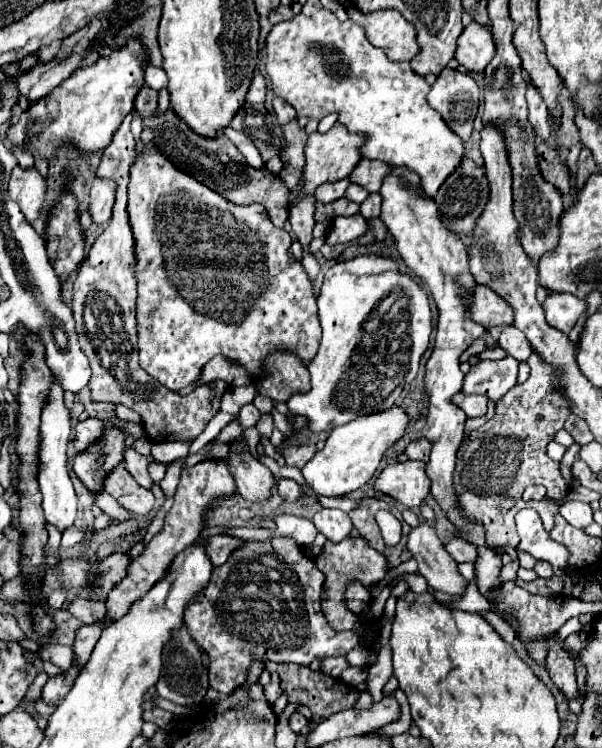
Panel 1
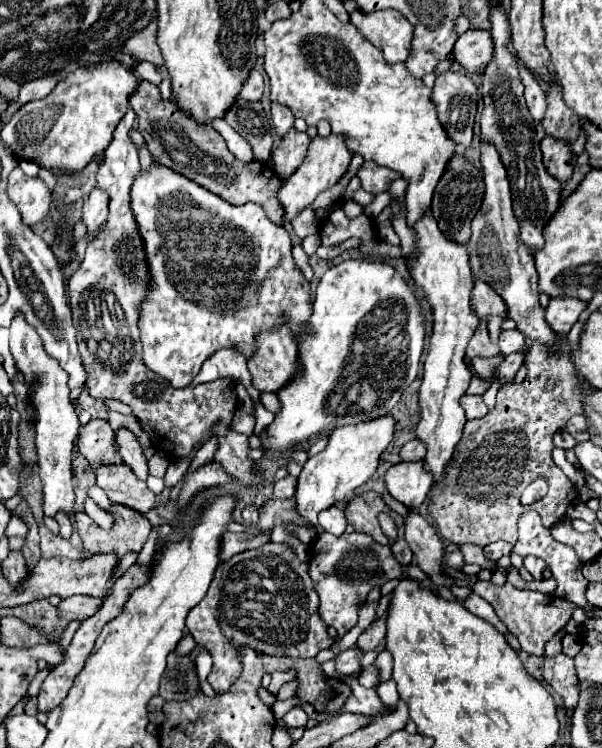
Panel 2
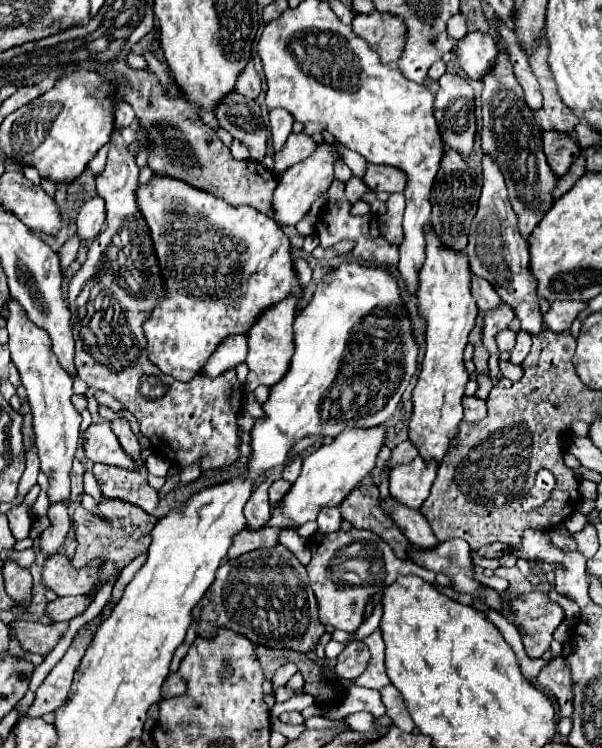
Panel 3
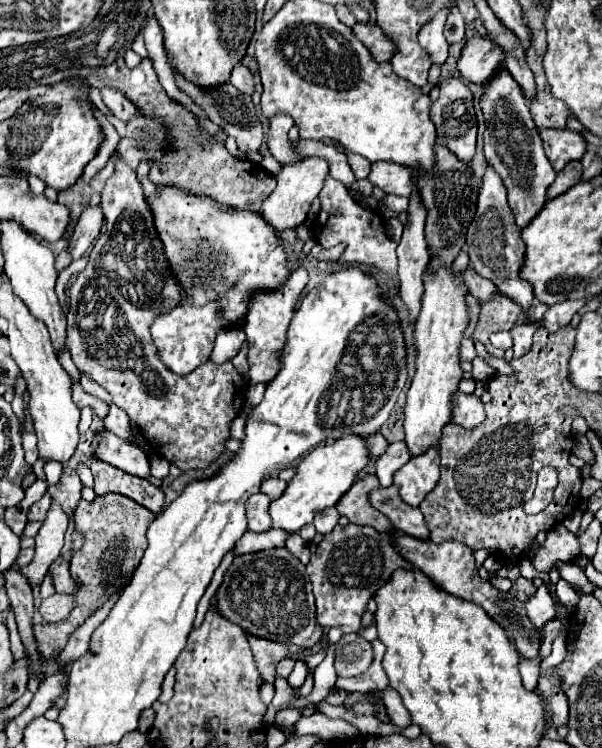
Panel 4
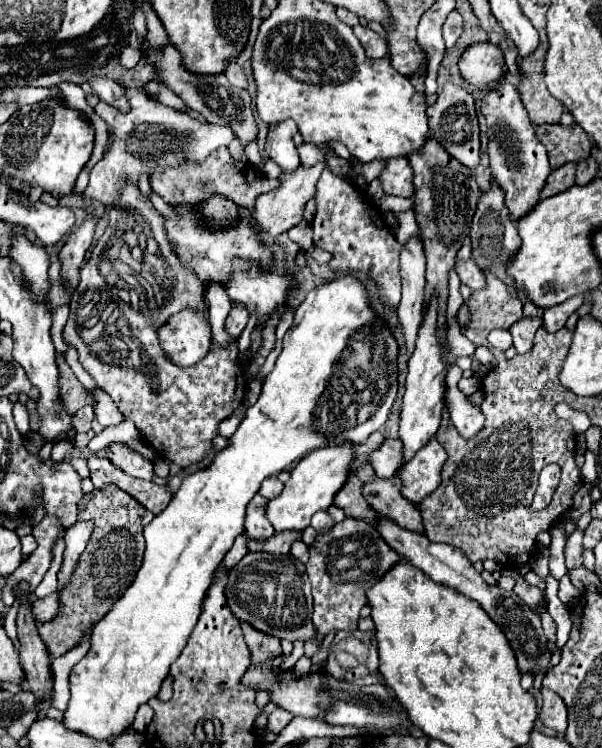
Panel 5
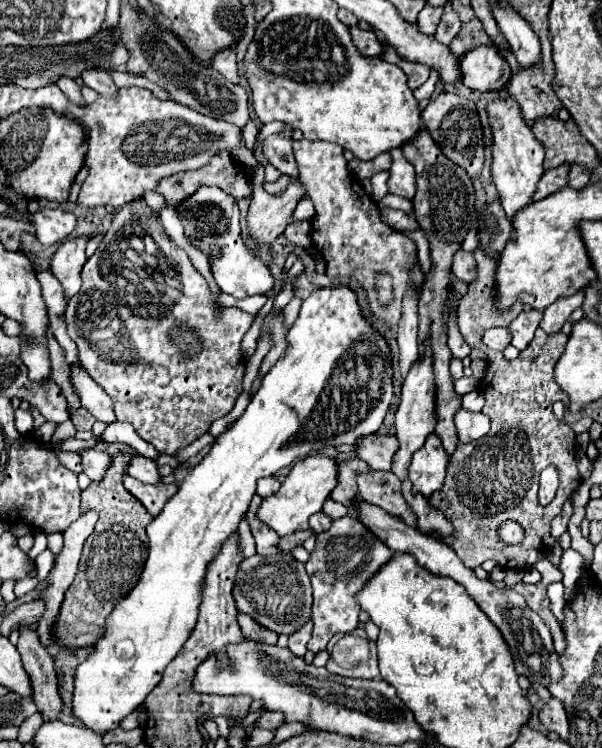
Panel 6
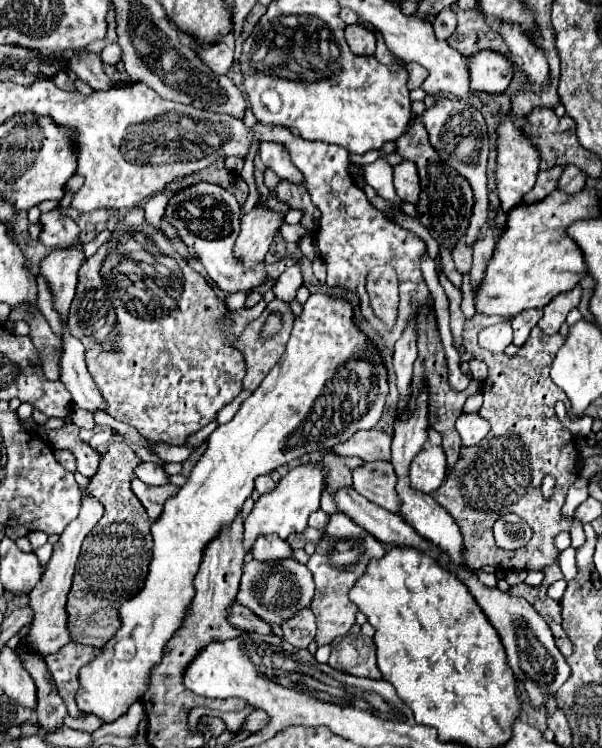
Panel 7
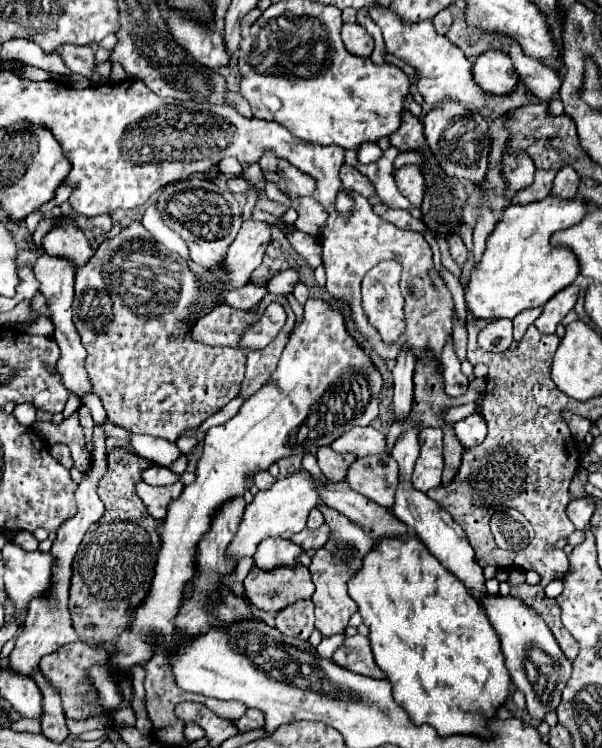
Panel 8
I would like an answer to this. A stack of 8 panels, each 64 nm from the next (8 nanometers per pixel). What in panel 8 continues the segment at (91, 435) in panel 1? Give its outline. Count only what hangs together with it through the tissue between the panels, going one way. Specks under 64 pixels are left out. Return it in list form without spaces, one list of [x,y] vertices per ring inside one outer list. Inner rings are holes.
[[[152,466],[144,472],[144,482],[154,484],[154,486],[166,486],[166,484],[174,484],[180,480],[180,474],[172,472],[170,468],[162,468],[162,466]]]

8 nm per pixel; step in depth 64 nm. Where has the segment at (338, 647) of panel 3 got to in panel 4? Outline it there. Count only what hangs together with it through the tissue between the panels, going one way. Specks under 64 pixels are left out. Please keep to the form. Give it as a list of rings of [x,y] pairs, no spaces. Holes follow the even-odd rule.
[[[330,644],[325,659],[313,671],[314,686],[312,692],[308,696],[296,700],[296,702],[287,703],[284,708],[295,708],[302,712],[308,704],[316,705],[325,700],[337,680],[334,660],[335,644]]]

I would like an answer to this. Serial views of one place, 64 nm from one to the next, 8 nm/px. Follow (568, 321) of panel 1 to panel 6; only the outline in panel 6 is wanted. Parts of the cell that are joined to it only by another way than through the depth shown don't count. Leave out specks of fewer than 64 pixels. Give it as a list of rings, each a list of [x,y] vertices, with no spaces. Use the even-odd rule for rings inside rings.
[[[578,290],[576,294],[568,296],[568,298],[560,298],[556,300],[554,304],[550,304],[546,310],[544,310],[544,320],[540,322],[540,328],[544,332],[550,332],[550,334],[556,334],[560,332],[562,324],[568,320],[568,316],[582,304],[584,300],[584,290]]]

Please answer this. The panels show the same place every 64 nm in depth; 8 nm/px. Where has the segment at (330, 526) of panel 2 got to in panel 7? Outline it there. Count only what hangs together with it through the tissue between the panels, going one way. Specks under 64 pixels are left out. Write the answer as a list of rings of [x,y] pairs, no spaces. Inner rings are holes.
[[[318,508],[316,512],[312,512],[312,516],[310,516],[310,522],[308,522],[308,526],[324,530],[324,528],[326,528],[326,524],[328,524],[328,516],[326,516],[326,512],[324,512],[322,508]]]

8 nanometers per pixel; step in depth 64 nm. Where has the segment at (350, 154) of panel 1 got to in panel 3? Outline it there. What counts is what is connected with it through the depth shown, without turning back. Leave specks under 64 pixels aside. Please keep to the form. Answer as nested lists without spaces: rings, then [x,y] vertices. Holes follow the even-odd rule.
[[[322,142],[318,144],[316,152],[310,158],[290,166],[286,172],[278,176],[280,180],[278,180],[278,188],[274,190],[274,200],[272,200],[272,218],[278,226],[290,226],[290,224],[296,226],[308,214],[312,202],[328,190],[328,184],[334,180],[332,162],[336,160],[336,156],[340,156],[338,150],[332,144]]]

